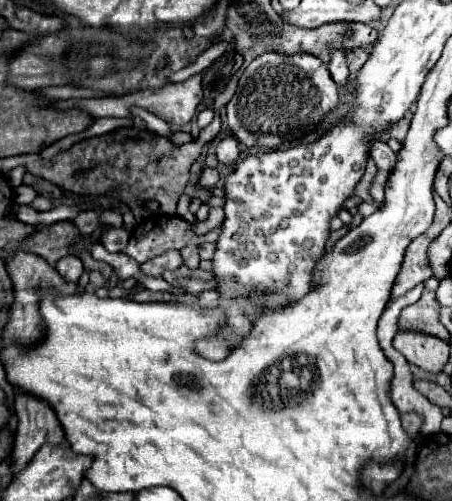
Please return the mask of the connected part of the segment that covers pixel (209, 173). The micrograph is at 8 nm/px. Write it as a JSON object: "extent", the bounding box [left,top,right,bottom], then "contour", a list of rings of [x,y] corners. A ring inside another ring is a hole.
{"extent":[199,167,221,189],"contour":[[[205,167],[203,173],[201,173],[199,183],[201,183],[203,187],[207,187],[207,189],[213,189],[213,187],[217,187],[217,185],[221,183],[221,177],[219,177],[219,173],[217,173],[215,167]]]}

